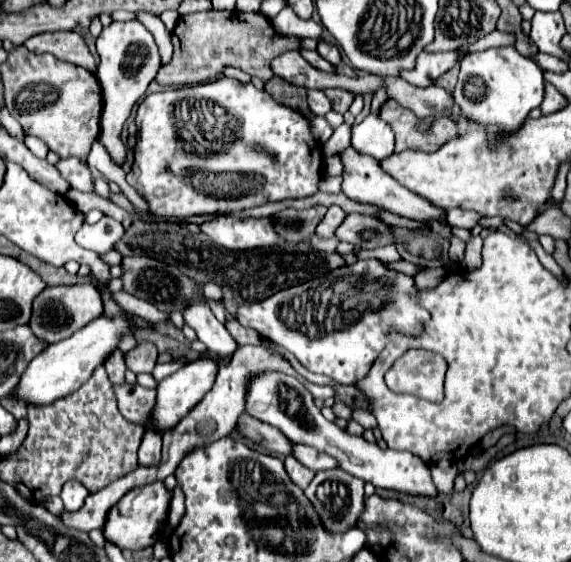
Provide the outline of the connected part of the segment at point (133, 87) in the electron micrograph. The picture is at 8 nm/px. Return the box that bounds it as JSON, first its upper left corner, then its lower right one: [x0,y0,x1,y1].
[96,21,160,167]

